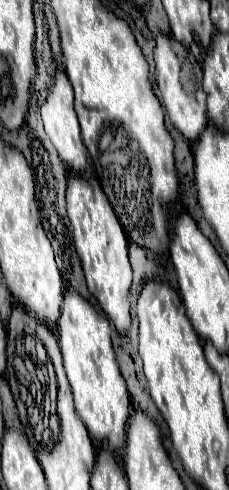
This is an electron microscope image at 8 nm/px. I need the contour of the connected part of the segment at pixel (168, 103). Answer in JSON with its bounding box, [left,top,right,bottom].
[155,39,207,141]

